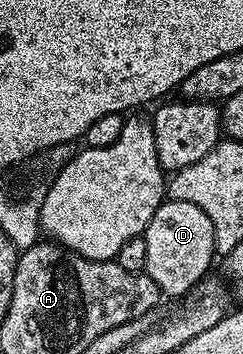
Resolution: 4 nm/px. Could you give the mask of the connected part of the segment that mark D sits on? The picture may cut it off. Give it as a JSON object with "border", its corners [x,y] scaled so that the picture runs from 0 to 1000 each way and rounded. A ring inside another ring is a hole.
{"border":[[[679,565],[630,599],[605,647],[580,669],[597,678],[601,774],[646,802],[658,833],[749,845],[798,822],[802,805],[856,782],[868,737],[893,729],[877,678],[877,630],[811,576]]]}

